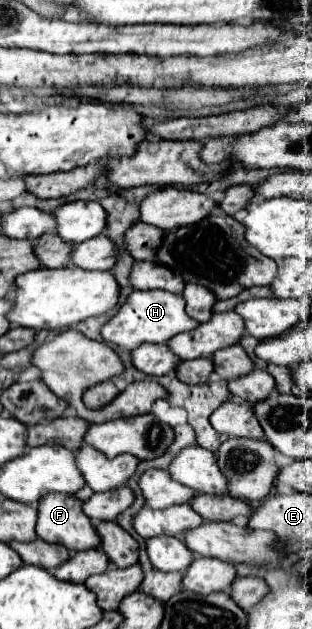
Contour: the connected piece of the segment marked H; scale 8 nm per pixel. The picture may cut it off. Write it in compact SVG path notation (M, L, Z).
M135 290L127 298L127 302L119 310L119 314L113 316L101 328L101 334L107 342L113 342L113 344L117 344L121 348L127 348L127 350L135 350L137 346L141 346L145 342L165 344L173 336L177 336L181 332L189 332L197 326L199 326L199 322L193 320L185 312L185 300L183 300L181 294L171 294L171 292L163 292L163 290L147 290L147 292Z

